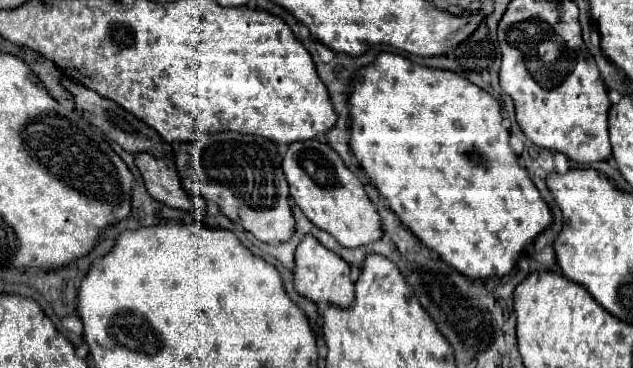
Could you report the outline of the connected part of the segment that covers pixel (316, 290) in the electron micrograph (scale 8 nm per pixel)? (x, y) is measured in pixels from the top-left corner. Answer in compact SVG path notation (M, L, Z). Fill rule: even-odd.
M305 234L295 248L295 290L313 300L315 304L335 304L341 308L349 308L353 302L353 282L349 274L349 264L339 258L335 252L325 248L313 234Z

